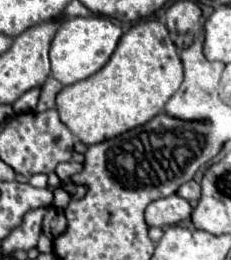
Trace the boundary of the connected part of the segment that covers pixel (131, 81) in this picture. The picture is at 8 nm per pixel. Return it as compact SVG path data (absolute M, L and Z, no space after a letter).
M156 19L140 21L122 35L114 55L98 73L58 93L56 109L62 123L84 145L94 145L150 121L178 91L182 79L182 61L166 25Z

